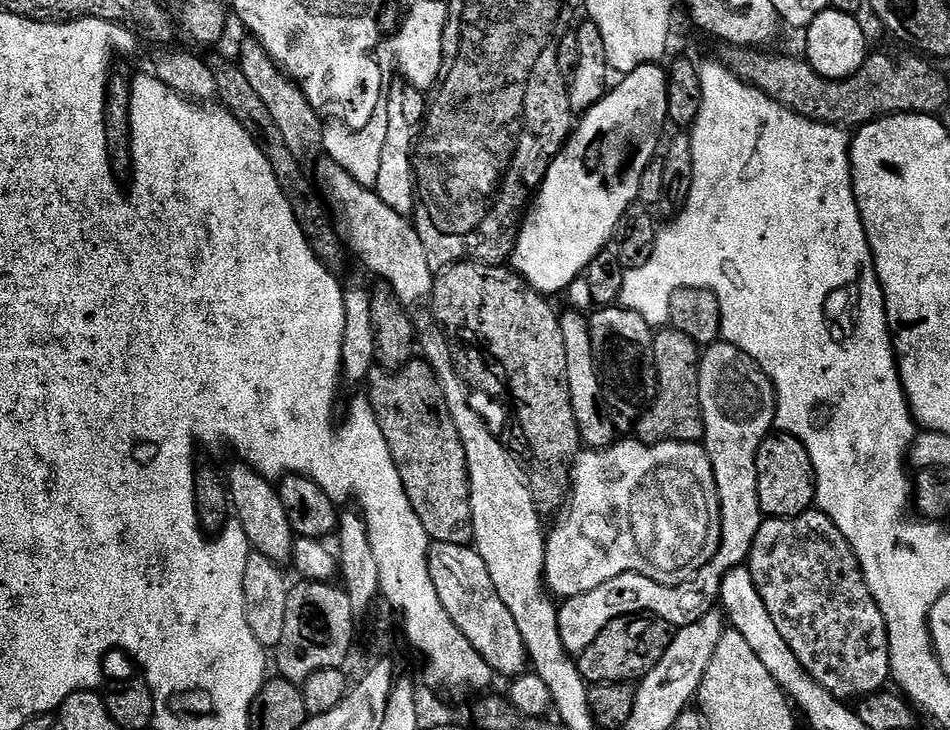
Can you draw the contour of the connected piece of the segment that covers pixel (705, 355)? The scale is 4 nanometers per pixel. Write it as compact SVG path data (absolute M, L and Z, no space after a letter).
M717 342L707 345L703 349L698 371L700 377L696 386L700 390L700 413L704 419L702 443L712 463L714 482L720 503L720 548L714 554L711 562L699 571L694 580L680 584L678 587L666 587L644 575L627 572L618 578L610 578L610 582L602 582L602 586L598 586L586 594L567 597L558 608L560 613L558 630L562 636L564 649L569 654L584 652L586 646L590 646L590 642L594 642L594 638L598 638L598 634L602 634L606 625L614 622L619 616L649 614L662 618L667 624L679 626L685 623L686 618L709 611L720 595L721 583L728 569L743 565L752 552L754 538L762 523L762 513L758 502L756 455L760 449L760 443L770 435L776 422L776 388L765 372L754 362L754 358L750 358L733 344Z

